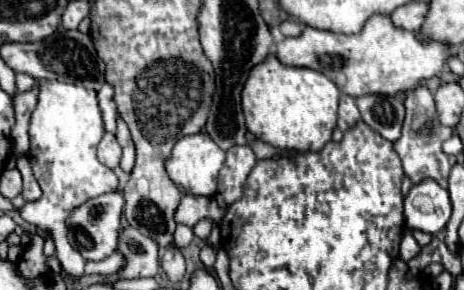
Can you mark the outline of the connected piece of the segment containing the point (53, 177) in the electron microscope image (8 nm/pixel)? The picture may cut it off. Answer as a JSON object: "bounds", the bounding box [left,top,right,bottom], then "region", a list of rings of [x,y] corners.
{"bounds":[16,74,118,262],"region":[[[16,74],[16,86],[38,86],[40,88],[38,104],[36,104],[36,108],[32,112],[32,120],[30,120],[30,156],[28,158],[30,158],[34,176],[38,178],[38,184],[42,188],[42,196],[34,202],[28,202],[22,208],[22,218],[26,222],[34,224],[36,228],[44,230],[54,240],[56,256],[60,262],[70,262],[70,258],[64,258],[64,256],[76,254],[76,250],[70,246],[70,242],[66,238],[68,216],[80,204],[84,204],[84,202],[88,202],[100,194],[118,190],[118,176],[114,174],[114,170],[106,168],[96,158],[96,146],[104,134],[104,124],[102,124],[102,114],[98,108],[96,92],[86,90],[82,86],[76,86],[76,84],[60,82],[60,80],[36,80],[36,78],[30,78],[26,74]]]}

